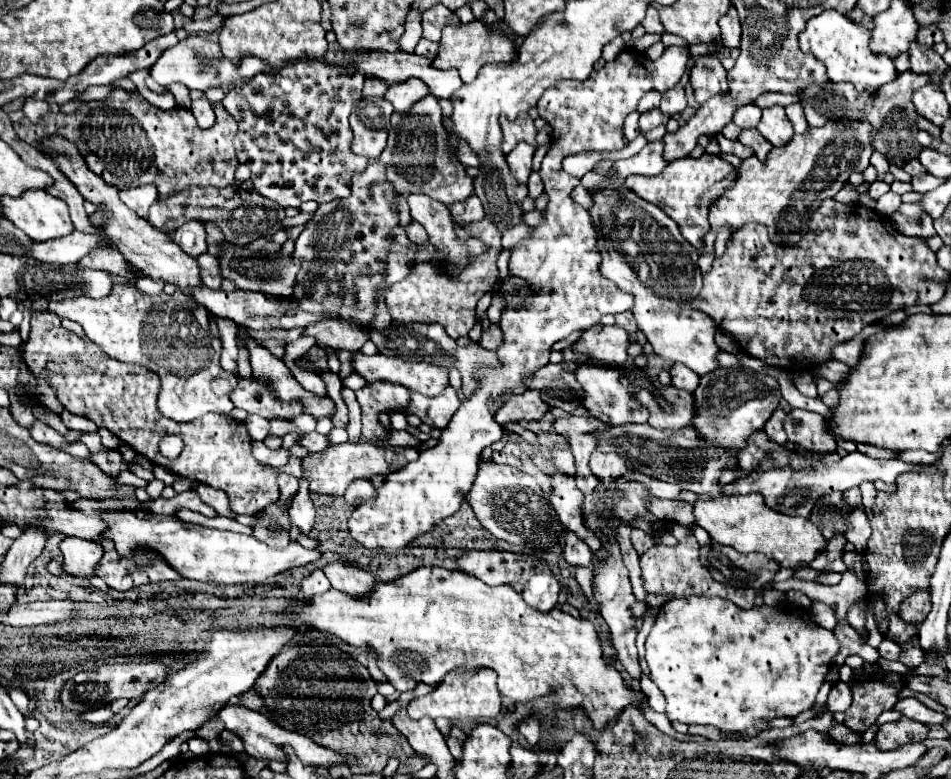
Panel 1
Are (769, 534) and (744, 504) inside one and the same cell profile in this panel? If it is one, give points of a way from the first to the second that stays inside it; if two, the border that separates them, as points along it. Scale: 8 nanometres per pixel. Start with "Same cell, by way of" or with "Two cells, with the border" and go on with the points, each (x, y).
Same cell, by way of (749, 522)

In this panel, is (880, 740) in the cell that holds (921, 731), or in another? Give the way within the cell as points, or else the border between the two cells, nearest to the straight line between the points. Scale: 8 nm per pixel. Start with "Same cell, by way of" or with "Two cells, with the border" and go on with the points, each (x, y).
Same cell, by way of (902, 728), (884, 742)

